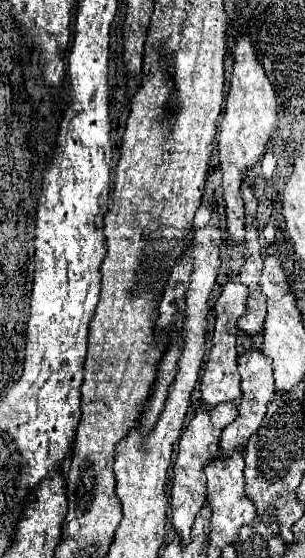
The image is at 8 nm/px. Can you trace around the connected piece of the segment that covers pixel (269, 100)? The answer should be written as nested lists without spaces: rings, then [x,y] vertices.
[[[242,36],[234,48],[234,70],[230,80],[230,90],[226,94],[224,118],[218,132],[218,160],[222,170],[222,188],[226,202],[226,222],[230,240],[236,244],[244,242],[244,200],[240,194],[240,184],[246,172],[260,160],[266,144],[272,140],[276,130],[276,92],[270,84],[262,64],[256,58],[256,50],[248,36]]]

